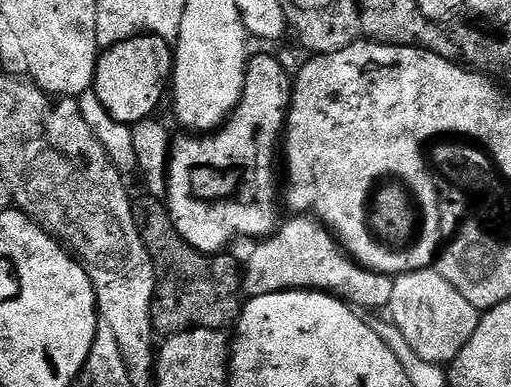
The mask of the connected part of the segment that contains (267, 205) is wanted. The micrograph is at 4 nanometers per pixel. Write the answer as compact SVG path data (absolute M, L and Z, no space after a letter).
M258 55L249 60L246 64L246 84L242 90L242 96L238 102L238 107L231 113L230 118L217 128L213 133L186 133L183 139L175 138L172 143L172 150L169 154L169 172L167 174L167 193L165 202L170 203L168 214L170 222L178 231L178 234L186 240L188 245L192 245L198 251L207 253L218 253L229 245L233 239L250 239L249 241L261 241L269 235L273 235L280 226L278 219L278 203L280 207L280 175L274 172L274 151L273 147L279 146L284 135L286 117L290 114L290 100L292 98L292 75L286 72L286 67L274 55Z

